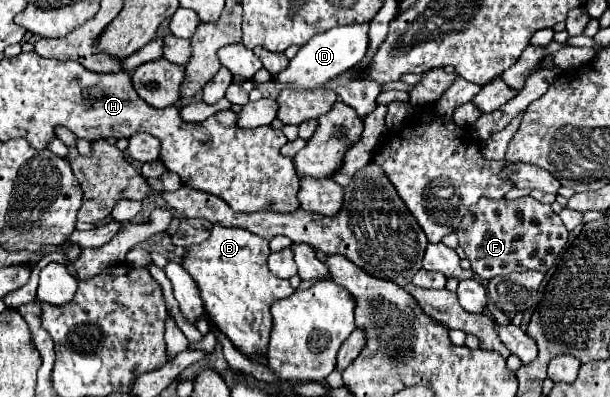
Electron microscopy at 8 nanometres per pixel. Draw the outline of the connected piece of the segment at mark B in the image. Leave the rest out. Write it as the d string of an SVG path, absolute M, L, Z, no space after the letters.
M215 224L211 236L197 246L191 246L183 268L193 276L201 290L205 312L215 326L233 342L233 346L251 358L253 354L267 356L273 316L269 312L275 300L293 294L289 280L281 280L267 268L269 242L243 228L225 228Z

